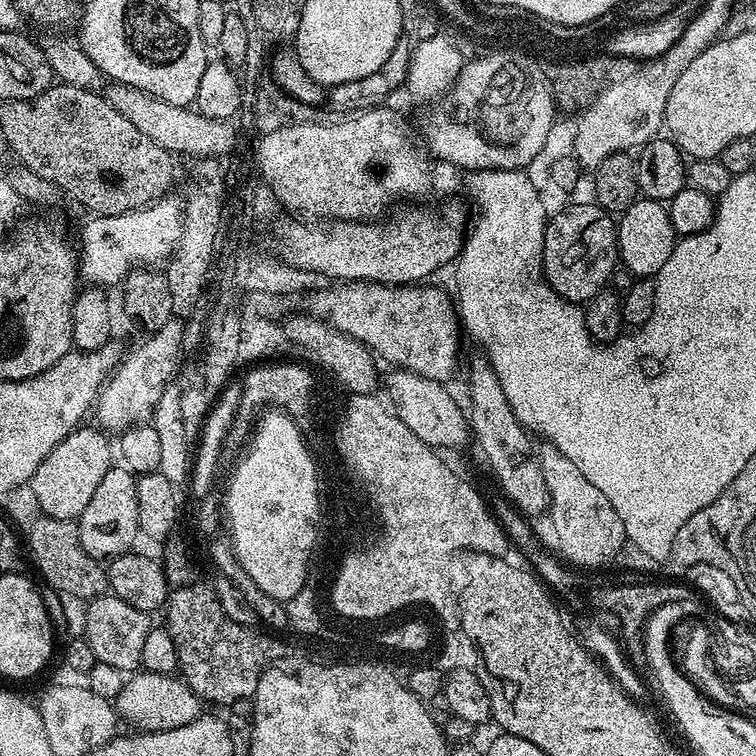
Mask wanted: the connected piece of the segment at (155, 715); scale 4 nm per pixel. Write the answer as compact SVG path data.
M140 670L135 674L129 675L125 680L128 681L125 682L124 689L117 694L116 698L114 697L115 709L121 721L126 722L126 720L129 720L134 727L141 728L144 731L141 733L169 732L178 726L186 726L190 722L194 722L202 714L200 697L190 690L190 686L184 683L179 675L167 676L166 674L154 674L153 672Z

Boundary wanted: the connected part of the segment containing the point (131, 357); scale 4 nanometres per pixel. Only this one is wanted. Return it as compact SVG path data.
M171 318L165 326L147 335L136 350L123 357L116 372L112 374L102 386L100 395L94 406L94 417L105 431L118 434L135 424L149 421L154 414L155 406L162 396L162 392L171 385L180 363L176 356L178 341L185 338L182 324L176 324Z

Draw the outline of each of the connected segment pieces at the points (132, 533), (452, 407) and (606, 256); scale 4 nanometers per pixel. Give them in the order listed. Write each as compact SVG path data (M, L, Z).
M114 466L102 478L98 490L90 497L86 510L78 517L78 527L82 538L82 550L96 560L107 562L114 556L122 556L133 551L136 536L141 535L138 522L138 490L136 476L123 466Z
M404 368L392 370L392 373L382 380L382 388L388 391L387 399L397 418L406 422L406 426L410 426L410 430L414 430L414 434L418 434L422 442L437 450L460 448L470 440L469 417L464 408L462 410L456 405L455 398L448 393L448 387L447 383L422 378L422 374L408 372Z
M595 202L589 204L572 204L561 212L553 211L548 217L548 225L544 228L544 276L548 285L562 298L572 304L583 305L605 291L612 279L612 273L618 268L616 251L616 230L618 224L613 213L606 211Z

